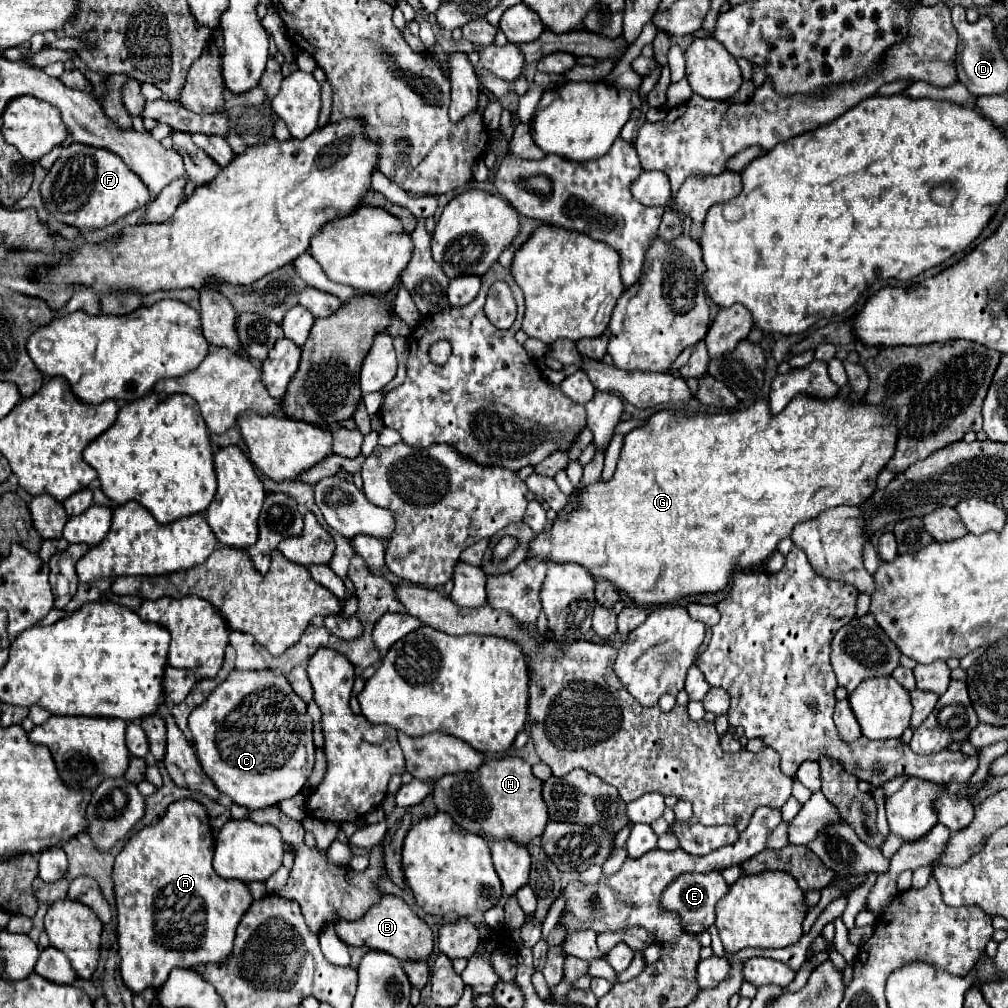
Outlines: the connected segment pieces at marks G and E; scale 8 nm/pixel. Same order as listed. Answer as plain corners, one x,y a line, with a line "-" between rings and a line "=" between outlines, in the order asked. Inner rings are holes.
805,395
795,397
779,415
769,413
767,401
757,401
749,409
737,411
737,413
727,413
727,415
695,415
695,417
685,417
685,415
675,415
673,411
659,409
655,411
645,425
635,427
629,431
623,439
623,447
617,459
615,473
609,481
595,481
587,487
577,489
575,493
575,507
569,515
569,519
555,519
551,529
541,531
527,547
527,557
539,557
543,561
553,561
553,563
577,563
583,565
595,581
605,579
619,589
621,595
627,595
635,605
651,605
651,603
667,603
667,601
677,601
683,597
691,595
701,595
701,593
717,593
725,589
731,583
731,577
735,571
751,571
759,565
763,565
775,551
781,539
791,535
791,527
815,519
819,513
825,509
833,509
839,505
861,505
865,503
873,491
875,491
875,481
877,475
883,471
885,463
891,459
893,449
895,449
895,439
897,431
893,425
893,417
883,411
881,407
867,407
859,403
857,407
851,407
847,397
833,397
833,399
811,399
=
711,871
711,873
689,873
689,875
681,875
679,879
675,879
667,891
663,891
661,895
661,903
665,909
669,911
677,911
683,917
683,925
689,933
701,933
705,931
709,925
715,923
715,905
719,899
725,897
729,885
725,883
725,879
721,877
719,871

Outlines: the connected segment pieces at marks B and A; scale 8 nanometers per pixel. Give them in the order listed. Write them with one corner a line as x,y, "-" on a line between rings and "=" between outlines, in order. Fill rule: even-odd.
381,893
379,903
375,903
361,919
355,921
335,921
337,935
347,943
355,947
369,947
375,951
391,953
397,959
427,959
433,951
433,935
425,921
421,921
413,909
397,895
=
183,799
169,805
157,823
143,827
117,855
113,887
117,899
117,937
121,957
119,971
123,983
133,993
143,991
145,987
161,987
175,967
189,969
205,963
219,963
231,953
237,925
253,899
243,881
219,877
211,865
211,859
213,833
209,827
209,815
203,805
193,799
-
127,895
135,899
131,907
125,905

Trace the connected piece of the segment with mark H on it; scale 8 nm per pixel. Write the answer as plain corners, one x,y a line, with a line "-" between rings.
505,757
499,761
485,761
475,773
445,775
433,785
433,801
439,811
449,813
457,825
481,835
487,841
513,837
527,845
533,837
543,833
549,815
541,799
541,779
531,773
531,765
519,757

